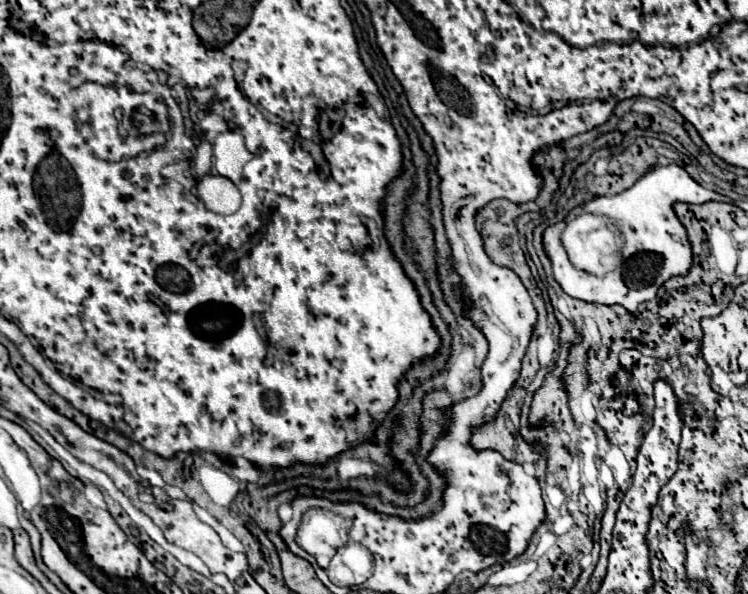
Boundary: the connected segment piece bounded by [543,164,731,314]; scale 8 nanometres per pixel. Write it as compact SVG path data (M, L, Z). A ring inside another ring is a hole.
M677 164L649 168L649 172L645 172L629 190L617 194L617 198L597 196L591 202L573 208L577 210L575 214L579 212L595 212L595 214L581 214L569 220L565 230L561 232L561 242L559 238L547 238L545 228L543 248L553 264L553 278L571 298L605 306L619 304L633 314L637 312L637 306L641 302L653 300L653 296L657 294L657 290L665 280L669 280L671 276L687 274L691 266L691 246L687 240L687 232L677 220L673 204L675 202L705 204L709 200L717 202L725 200L731 203L731 200L723 198L721 194L699 186Z

